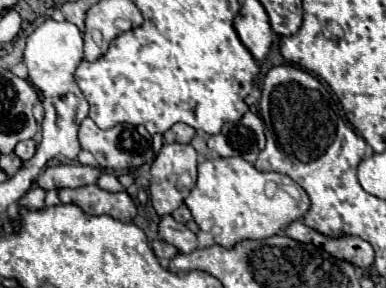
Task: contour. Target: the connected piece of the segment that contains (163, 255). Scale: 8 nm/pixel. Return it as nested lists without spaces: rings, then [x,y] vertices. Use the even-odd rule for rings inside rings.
[[[154,239],[152,241],[152,249],[154,249],[154,253],[156,253],[158,259],[172,259],[178,253],[178,249],[174,245],[166,243],[164,239]]]

